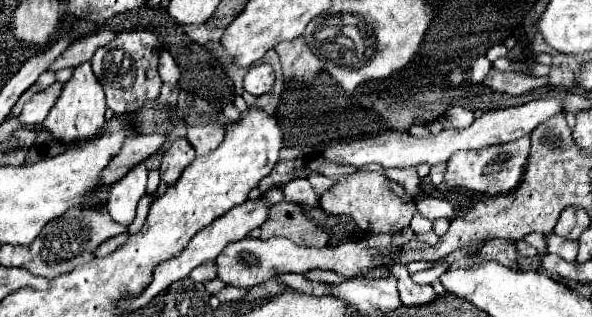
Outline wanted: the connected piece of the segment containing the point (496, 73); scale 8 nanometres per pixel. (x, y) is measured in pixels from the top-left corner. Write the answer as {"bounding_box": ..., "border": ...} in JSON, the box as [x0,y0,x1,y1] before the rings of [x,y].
{"bounding_box":[483,68,549,96],"border":[[[491,68],[489,76],[485,78],[483,84],[489,86],[491,90],[495,90],[495,92],[505,92],[505,94],[519,96],[519,94],[531,92],[535,88],[549,86],[549,80],[547,78],[537,78],[537,76],[531,76],[531,74],[523,74],[523,72],[513,72],[513,70],[503,72],[503,70]]]}

